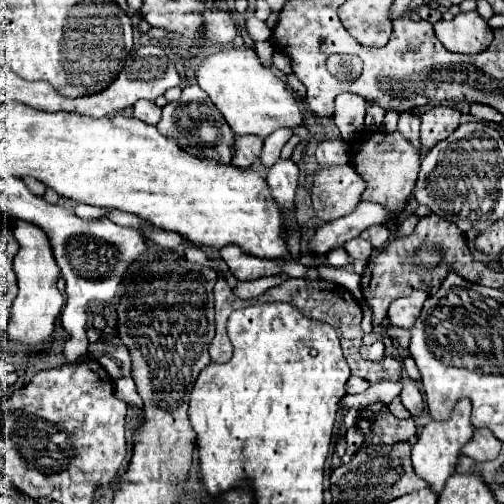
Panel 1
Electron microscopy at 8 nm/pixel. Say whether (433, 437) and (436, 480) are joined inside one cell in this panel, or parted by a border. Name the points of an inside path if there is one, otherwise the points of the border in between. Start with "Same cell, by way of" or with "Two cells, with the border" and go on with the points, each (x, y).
Same cell, by way of (432, 459)

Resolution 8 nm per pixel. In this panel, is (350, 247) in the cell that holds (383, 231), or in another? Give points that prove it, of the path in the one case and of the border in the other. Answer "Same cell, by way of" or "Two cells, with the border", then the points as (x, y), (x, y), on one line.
Two cells, with the border (360, 236), (363, 239), (365, 239), (365, 241), (369, 241), (369, 243), (374, 247), (375, 251)

